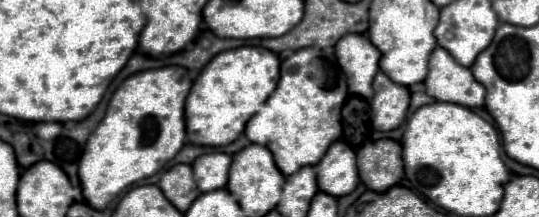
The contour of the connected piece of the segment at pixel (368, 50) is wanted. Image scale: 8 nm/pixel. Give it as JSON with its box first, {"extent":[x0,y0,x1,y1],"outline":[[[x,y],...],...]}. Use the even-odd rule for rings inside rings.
{"extent":[336,34,380,100],"outline":[[[362,34],[362,36],[342,36],[336,44],[336,56],[338,64],[342,64],[342,70],[346,72],[350,92],[358,94],[366,100],[372,98],[372,80],[378,72],[378,60],[380,52],[374,48],[374,44]]]}

